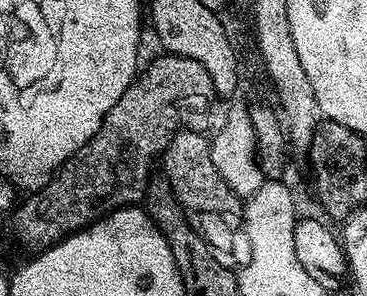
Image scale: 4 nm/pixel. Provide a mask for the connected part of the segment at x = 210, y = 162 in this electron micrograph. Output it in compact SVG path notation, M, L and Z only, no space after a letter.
M181 129L181 132L173 140L170 138L166 142L163 152L163 160L165 159L163 178L165 182L171 185L175 197L187 217L187 221L209 242L209 248L213 251L215 261L219 261L219 265L230 269L240 269L251 261L251 242L248 240L247 233L245 232L243 199L242 196L236 195L230 189L227 181L223 181L219 169L215 169L213 148L210 140L208 138L204 139L200 135L201 133L197 129Z

